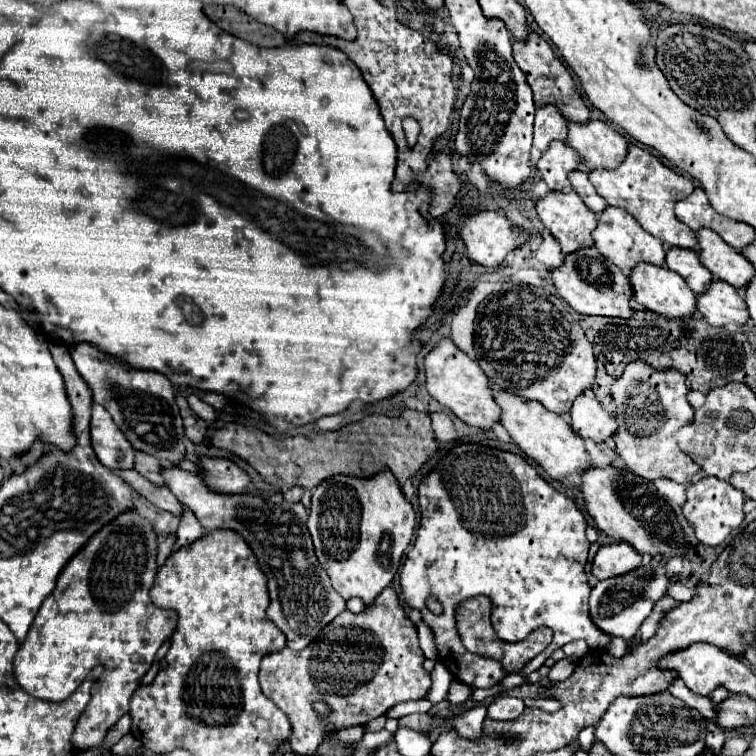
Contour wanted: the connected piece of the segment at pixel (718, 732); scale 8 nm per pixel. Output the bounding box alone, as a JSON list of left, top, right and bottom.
[705,719,725,753]

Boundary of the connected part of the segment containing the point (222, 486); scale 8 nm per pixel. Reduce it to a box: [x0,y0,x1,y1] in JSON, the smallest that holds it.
[199,459,251,493]

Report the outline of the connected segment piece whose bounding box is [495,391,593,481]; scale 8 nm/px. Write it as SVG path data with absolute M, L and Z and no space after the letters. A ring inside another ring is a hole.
M505 391L495 395L497 405L503 409L501 425L509 431L513 441L519 445L519 449L531 457L537 465L545 469L545 473L555 481L565 481L573 473L583 473L589 467L593 467L583 439L571 429L567 419L561 415L553 415L553 411L545 411L541 403L533 403L515 395L509 395Z

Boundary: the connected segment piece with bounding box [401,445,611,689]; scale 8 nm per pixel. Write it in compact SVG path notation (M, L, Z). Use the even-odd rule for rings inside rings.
M459 445L421 481L419 509L421 523L413 549L407 553L401 569L401 589L405 603L423 613L423 621L435 635L437 655L457 681L477 689L493 687L507 675L499 661L469 653L457 635L453 611L457 609L457 603L475 595L487 595L491 599L495 631L503 641L521 641L537 627L549 627L553 631L553 643L545 649L545 653L537 655L523 667L523 675L537 671L555 649L561 649L575 639L585 639L591 649L603 649L609 645L609 635L601 635L589 619L587 599L591 588L587 585L587 573L583 569L589 551L589 541L585 537L587 519L569 497L555 491L545 479L541 479L523 457L483 445ZM429 595L435 595L443 603L441 615L433 615L425 607L425 599Z

